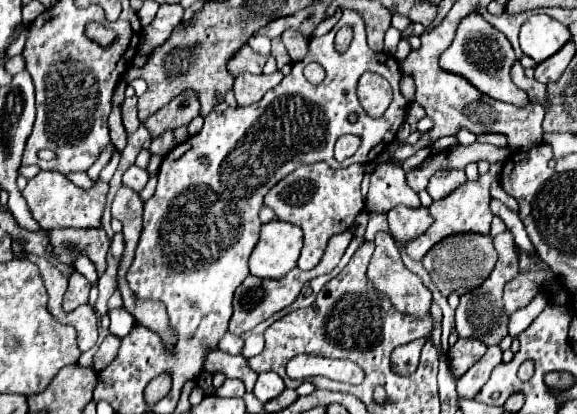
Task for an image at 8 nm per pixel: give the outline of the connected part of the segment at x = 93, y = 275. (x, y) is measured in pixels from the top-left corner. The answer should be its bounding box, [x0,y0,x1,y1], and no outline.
[75,256,97,286]

